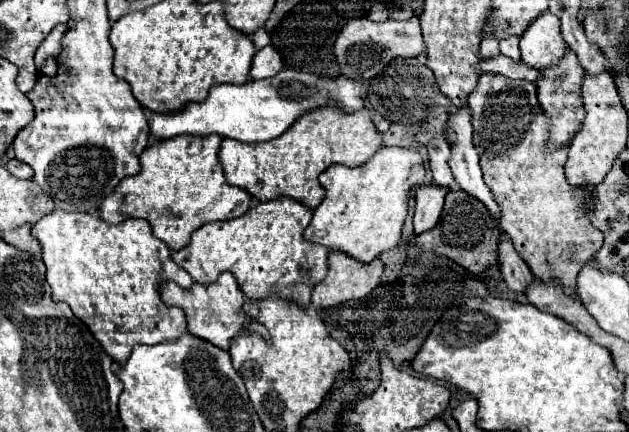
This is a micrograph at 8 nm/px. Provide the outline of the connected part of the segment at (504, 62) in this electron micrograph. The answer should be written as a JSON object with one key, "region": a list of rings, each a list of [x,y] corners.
{"region":[[[496,55],[490,61],[482,59],[480,73],[484,73],[484,71],[494,71],[494,73],[500,73],[500,75],[510,77],[510,79],[526,79],[526,81],[532,81],[532,83],[536,83],[538,79],[544,79],[542,71],[536,71],[534,67],[528,67],[522,61],[512,61],[504,55]]]}

